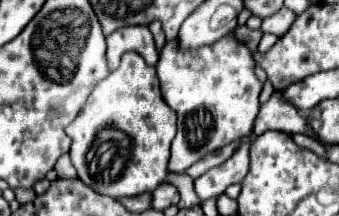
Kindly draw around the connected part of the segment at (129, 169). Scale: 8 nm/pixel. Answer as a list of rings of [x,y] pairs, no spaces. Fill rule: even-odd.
[[[125,53],[121,57],[121,65],[109,77],[99,81],[99,85],[95,85],[93,93],[87,97],[87,103],[79,111],[77,119],[67,127],[67,135],[73,139],[69,155],[73,159],[73,165],[77,167],[79,179],[97,193],[115,199],[151,193],[157,185],[163,183],[167,175],[169,147],[175,137],[175,129],[177,129],[177,115],[161,97],[155,67],[147,65],[139,53]],[[105,127],[113,127],[123,133],[105,133],[99,139],[99,131]]]

